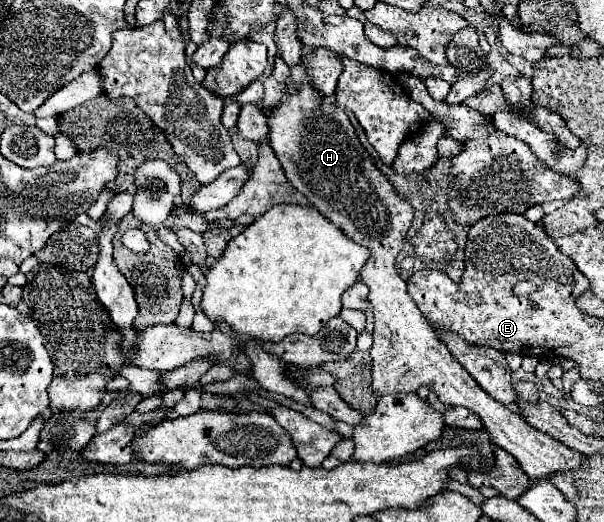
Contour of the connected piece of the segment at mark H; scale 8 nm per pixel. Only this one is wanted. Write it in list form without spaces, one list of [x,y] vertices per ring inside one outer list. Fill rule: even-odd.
[[[303,47],[303,61],[291,67],[291,77],[287,79],[289,93],[285,101],[267,115],[269,143],[279,157],[289,183],[351,241],[371,251],[359,277],[369,287],[375,319],[373,347],[369,351],[373,359],[373,391],[377,395],[413,393],[423,383],[431,383],[433,391],[441,397],[441,403],[461,405],[477,413],[485,429],[491,433],[491,441],[511,453],[531,481],[547,479],[559,471],[581,469],[585,463],[583,453],[537,431],[521,415],[513,415],[513,411],[505,411],[501,403],[489,399],[489,395],[473,383],[471,375],[465,373],[459,361],[439,341],[435,329],[413,303],[407,293],[407,283],[399,277],[395,259],[407,241],[415,209],[377,169],[369,151],[357,139],[347,113],[331,97],[319,95],[309,85],[303,63],[313,51],[315,49],[311,47]]]

